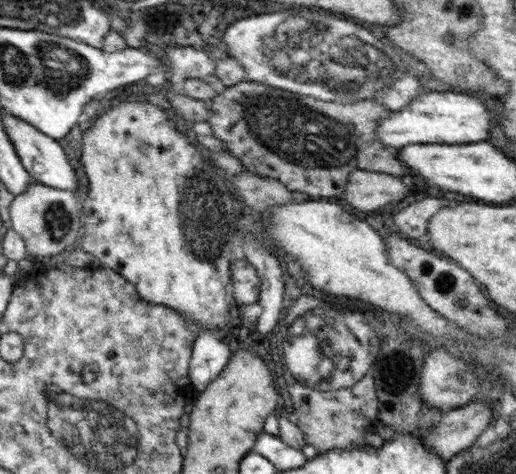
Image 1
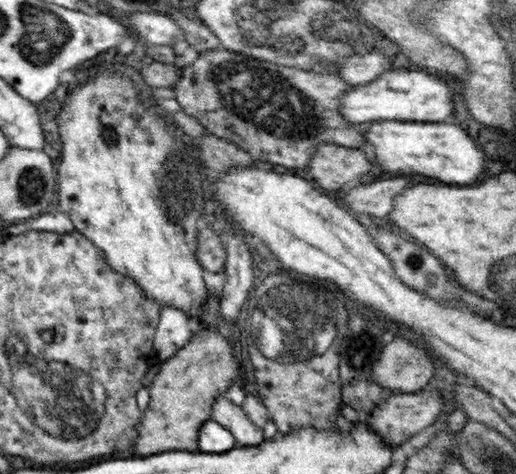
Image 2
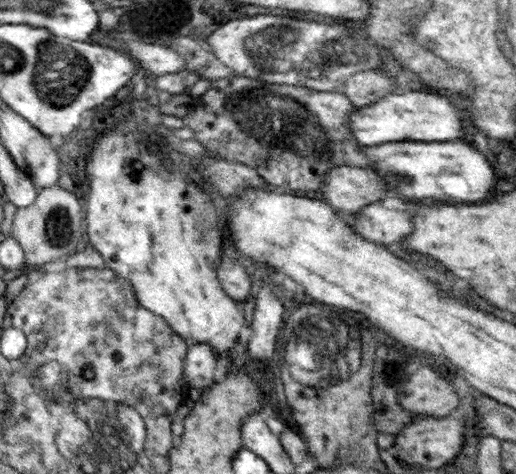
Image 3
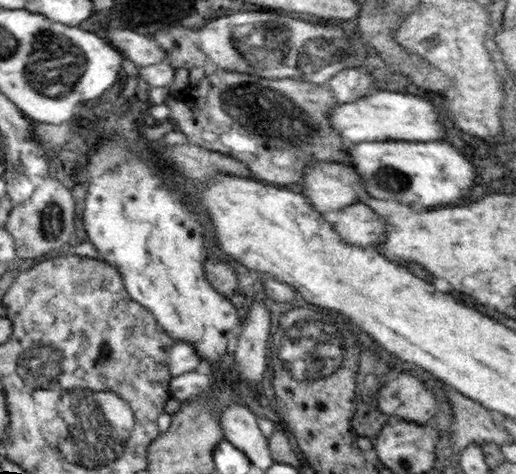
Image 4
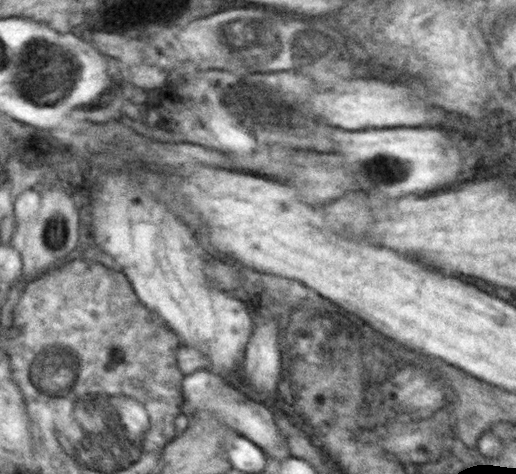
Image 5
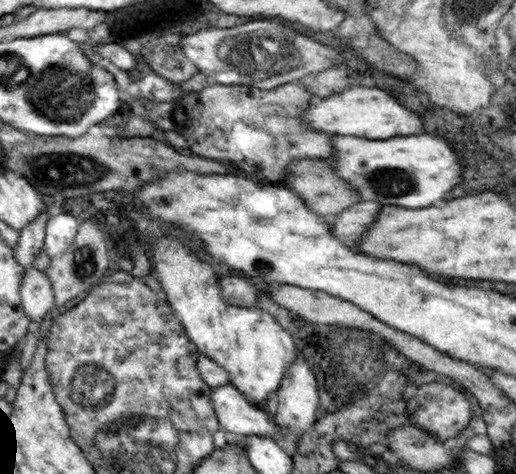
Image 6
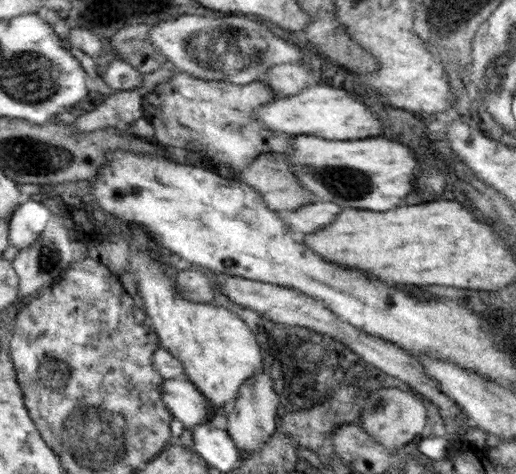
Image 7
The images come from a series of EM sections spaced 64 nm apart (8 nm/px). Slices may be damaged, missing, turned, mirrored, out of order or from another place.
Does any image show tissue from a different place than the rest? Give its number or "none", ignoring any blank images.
none

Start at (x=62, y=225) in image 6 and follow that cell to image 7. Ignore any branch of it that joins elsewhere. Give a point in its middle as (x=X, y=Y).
(x=31, y=221)

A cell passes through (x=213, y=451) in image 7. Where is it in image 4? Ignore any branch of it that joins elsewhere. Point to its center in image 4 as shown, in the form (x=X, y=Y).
(x=232, y=463)

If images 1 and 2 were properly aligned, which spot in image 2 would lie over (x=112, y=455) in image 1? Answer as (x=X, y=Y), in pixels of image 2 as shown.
(x=74, y=419)

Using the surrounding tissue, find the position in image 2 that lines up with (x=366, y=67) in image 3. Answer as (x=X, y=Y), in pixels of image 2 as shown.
(x=346, y=43)

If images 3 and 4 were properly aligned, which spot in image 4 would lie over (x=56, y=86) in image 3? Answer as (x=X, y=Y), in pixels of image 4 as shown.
(x=54, y=75)

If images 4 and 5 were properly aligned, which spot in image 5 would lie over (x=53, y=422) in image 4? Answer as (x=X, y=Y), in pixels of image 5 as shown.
(x=70, y=429)

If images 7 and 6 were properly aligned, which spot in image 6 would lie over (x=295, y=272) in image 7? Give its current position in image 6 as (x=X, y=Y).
(x=329, y=274)

